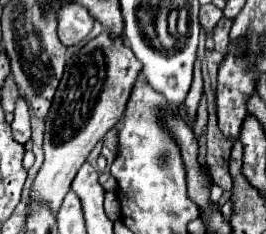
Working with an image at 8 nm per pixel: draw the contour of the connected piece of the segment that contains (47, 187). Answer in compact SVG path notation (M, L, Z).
M105 31L67 59L65 73L45 119L45 161L33 183L31 201L47 201L53 213L59 211L63 197L71 189L73 177L95 143L121 119L127 97L131 95L131 85L135 83L135 77L139 77L139 71L139 59L131 53L131 47L125 45L123 35L111 37Z

